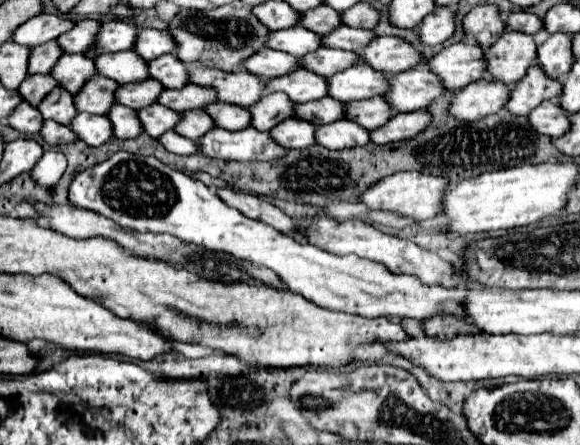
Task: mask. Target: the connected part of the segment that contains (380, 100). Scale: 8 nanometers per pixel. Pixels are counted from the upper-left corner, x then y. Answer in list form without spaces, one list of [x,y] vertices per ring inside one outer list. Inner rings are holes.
[[[372,97],[372,99],[364,99],[364,101],[350,101],[346,105],[350,105],[350,109],[346,109],[344,119],[350,119],[350,121],[362,125],[368,131],[384,125],[392,115],[392,109],[390,109],[390,105],[386,105],[384,97]]]

